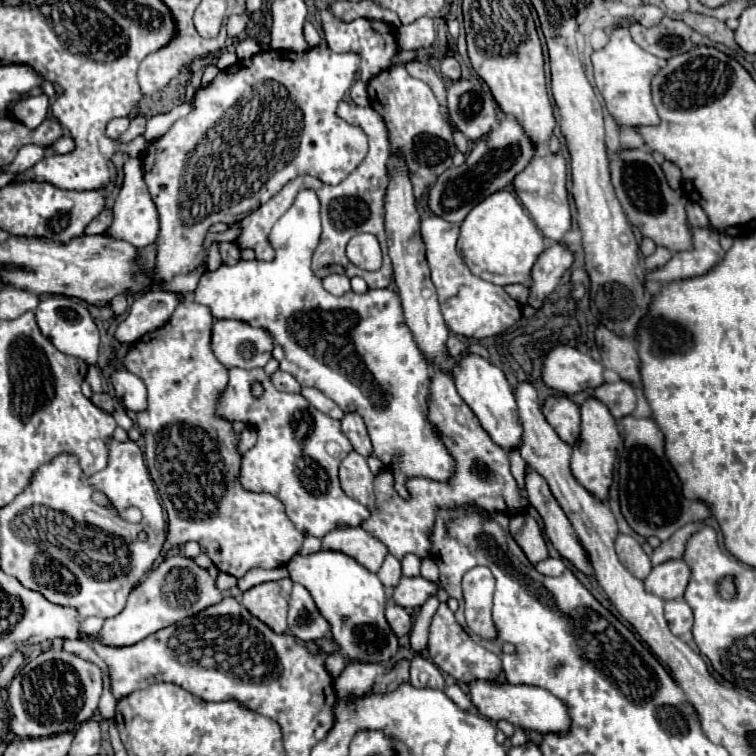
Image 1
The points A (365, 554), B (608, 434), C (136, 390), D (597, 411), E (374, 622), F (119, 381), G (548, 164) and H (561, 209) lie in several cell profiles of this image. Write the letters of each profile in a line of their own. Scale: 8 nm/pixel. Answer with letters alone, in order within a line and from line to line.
A
B D
C F
E
G H

